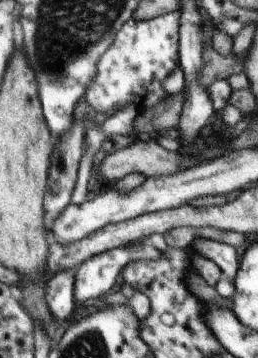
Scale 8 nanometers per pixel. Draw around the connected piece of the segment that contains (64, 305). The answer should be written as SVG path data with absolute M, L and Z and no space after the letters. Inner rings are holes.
M60 271L45 281L45 302L55 324L70 317L76 308L73 293L73 271Z

